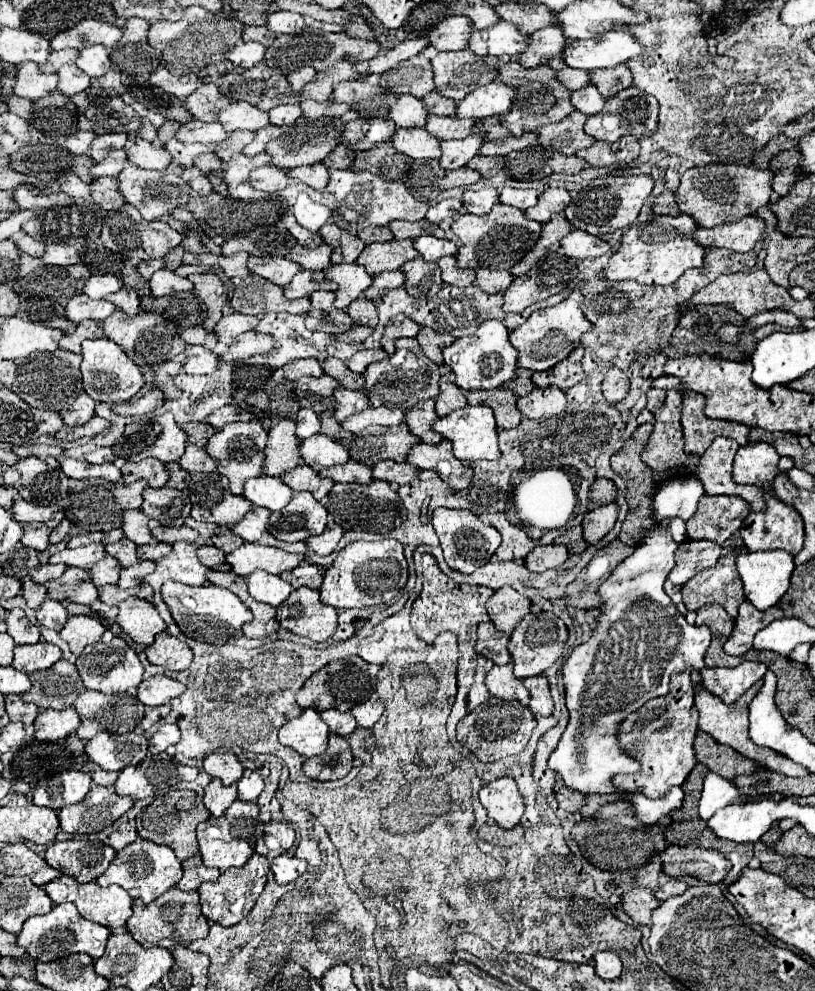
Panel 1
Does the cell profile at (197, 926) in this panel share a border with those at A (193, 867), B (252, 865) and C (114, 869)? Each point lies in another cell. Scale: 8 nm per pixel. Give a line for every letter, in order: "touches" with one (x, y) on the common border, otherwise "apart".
A: touches (185, 890)
B: touches (200, 908)
C: touches (155, 898)

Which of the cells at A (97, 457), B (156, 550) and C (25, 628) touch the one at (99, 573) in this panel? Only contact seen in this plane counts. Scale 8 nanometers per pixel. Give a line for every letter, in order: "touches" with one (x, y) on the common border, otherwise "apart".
A: apart
B: apart
C: apart

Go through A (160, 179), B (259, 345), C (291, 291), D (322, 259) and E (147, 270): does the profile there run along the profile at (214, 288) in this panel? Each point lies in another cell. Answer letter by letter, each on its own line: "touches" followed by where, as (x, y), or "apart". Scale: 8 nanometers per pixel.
A: apart
B: apart
C: apart
D: apart
E: apart

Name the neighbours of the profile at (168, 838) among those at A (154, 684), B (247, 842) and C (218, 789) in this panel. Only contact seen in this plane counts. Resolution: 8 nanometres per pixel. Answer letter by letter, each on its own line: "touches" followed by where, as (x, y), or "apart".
A: apart
B: touches (196, 834)
C: touches (205, 806)

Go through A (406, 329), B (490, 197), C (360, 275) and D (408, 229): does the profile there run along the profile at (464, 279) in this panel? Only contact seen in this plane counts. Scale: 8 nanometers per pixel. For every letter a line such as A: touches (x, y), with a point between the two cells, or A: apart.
A: apart
B: apart
C: apart
D: apart

